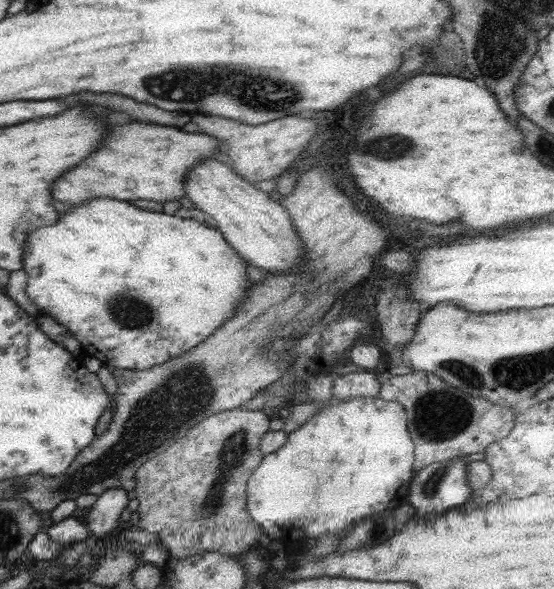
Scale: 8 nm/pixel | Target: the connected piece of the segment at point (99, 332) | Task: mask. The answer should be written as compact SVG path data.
M110 198L88 200L76 208L70 208L68 214L60 216L58 224L30 232L22 256L24 256L24 268L21 269L28 275L25 292L28 294L28 298L38 306L41 314L54 318L60 326L64 326L79 342L81 348L92 358L100 360L102 365L122 370L144 371L146 368L168 362L179 354L194 348L233 315L245 296L249 295L252 283L245 269L247 268L245 260L233 250L221 232L214 227L209 227L194 219L183 219L174 214L168 216L168 214L160 214L160 212L142 212L126 202L118 202L118 200L110 200Z

